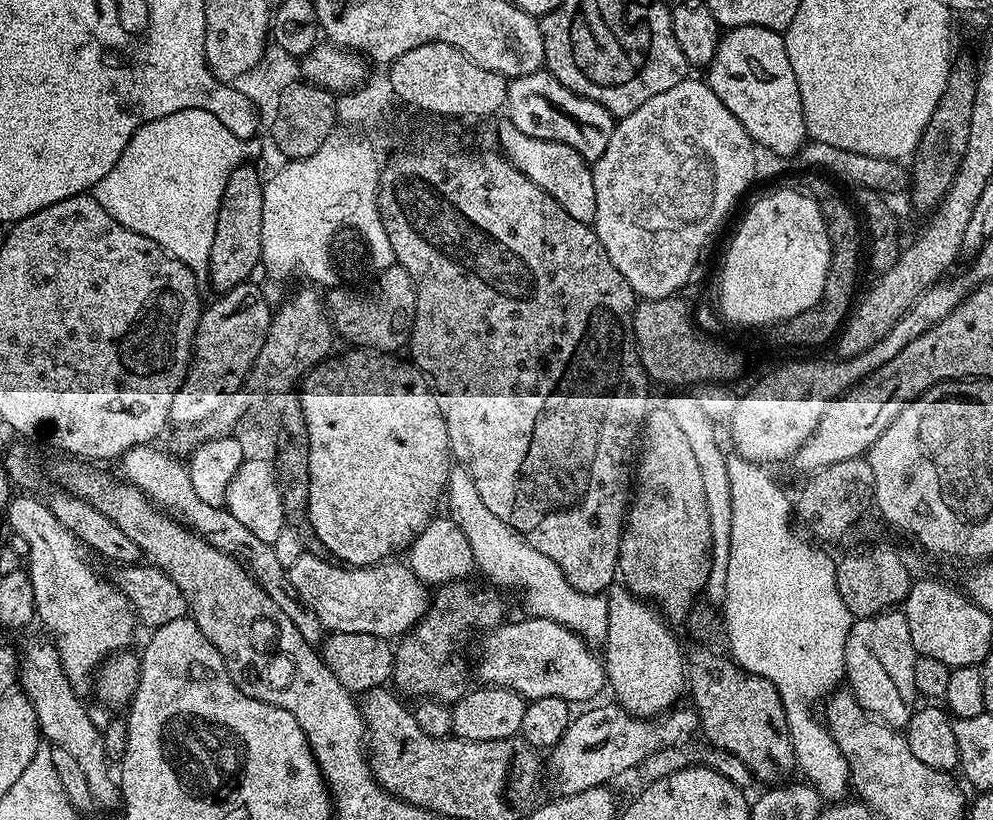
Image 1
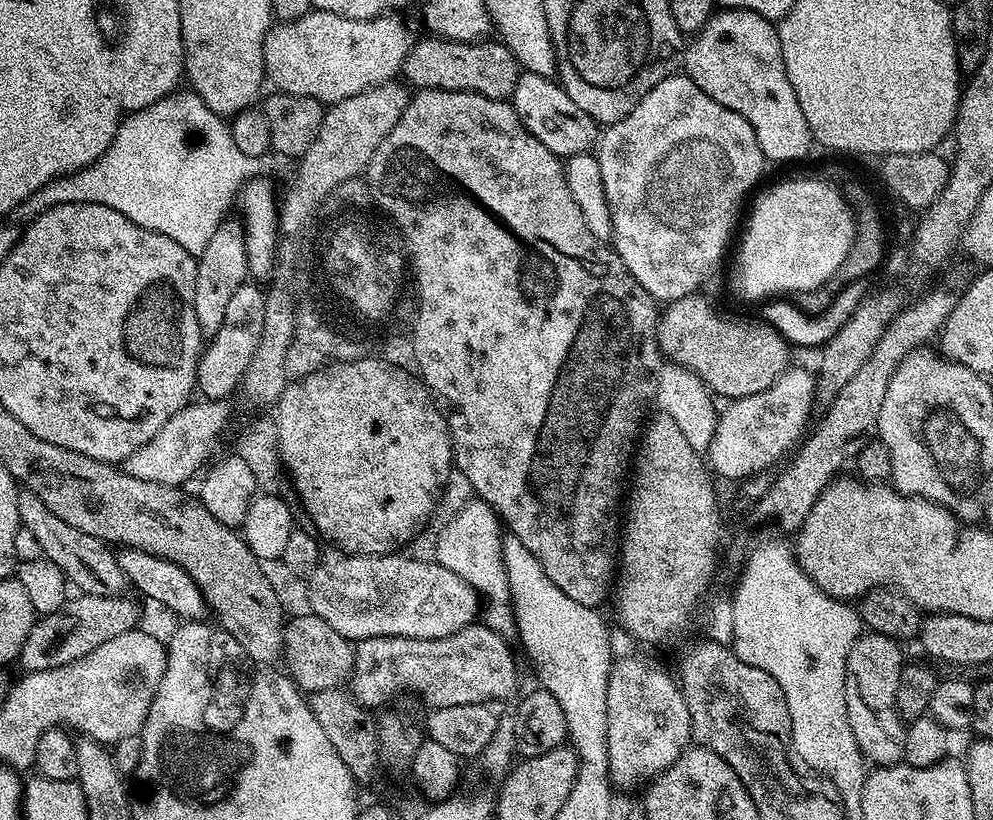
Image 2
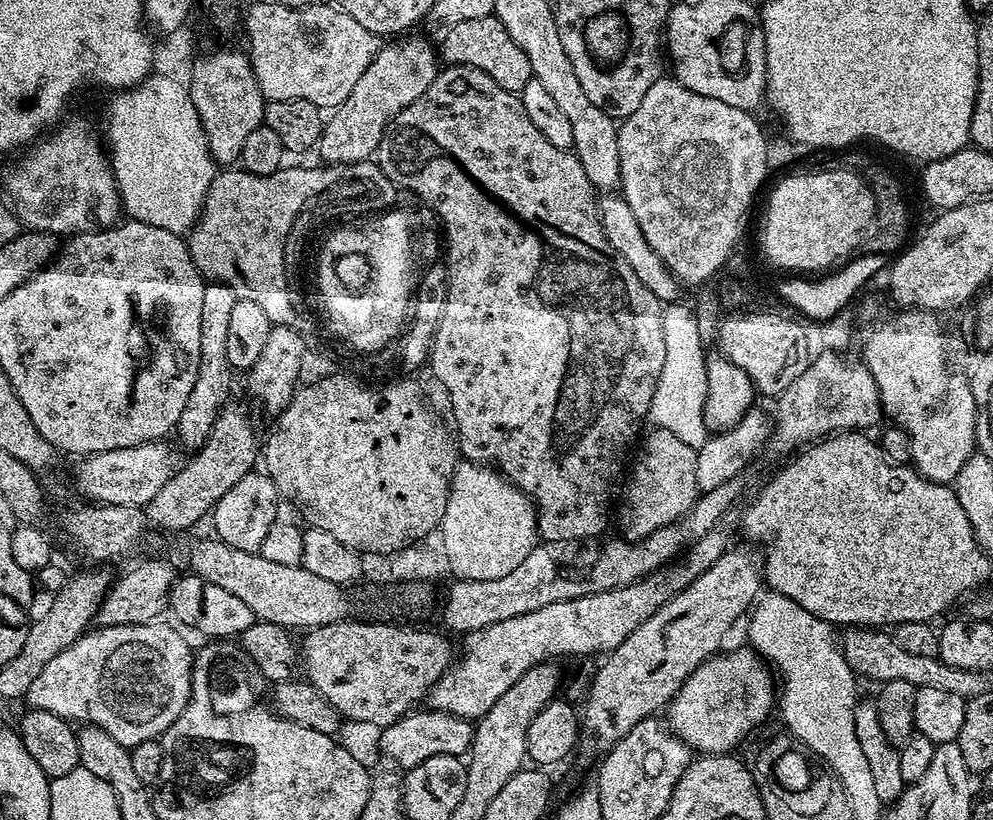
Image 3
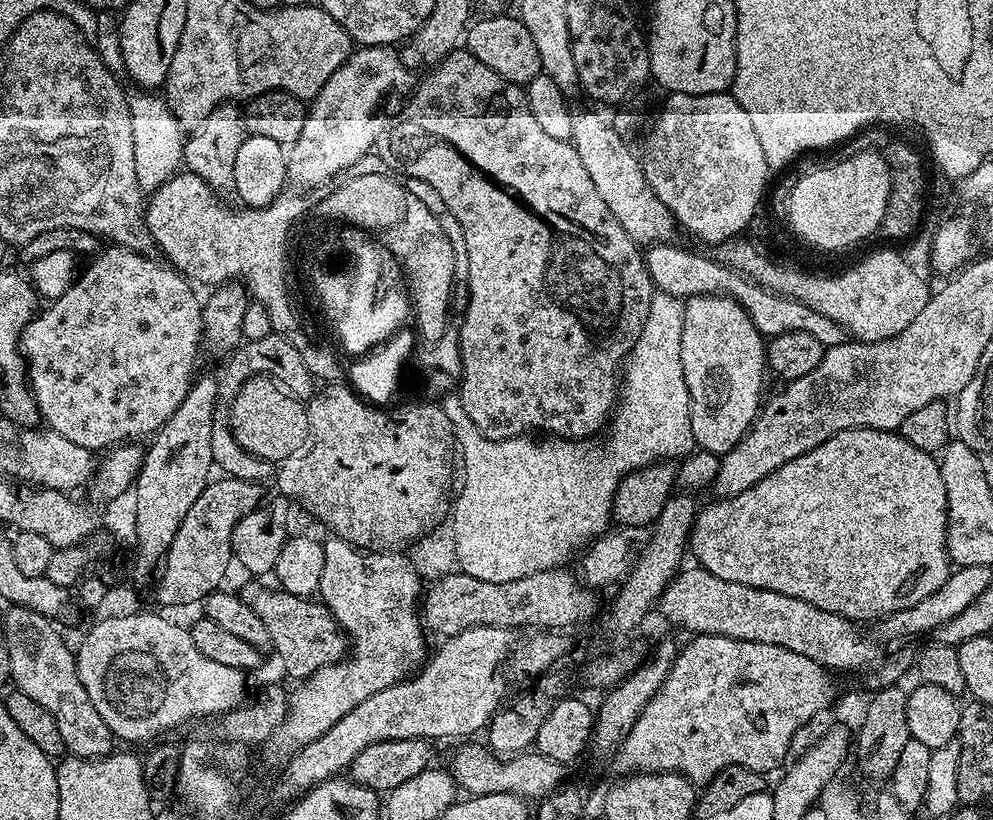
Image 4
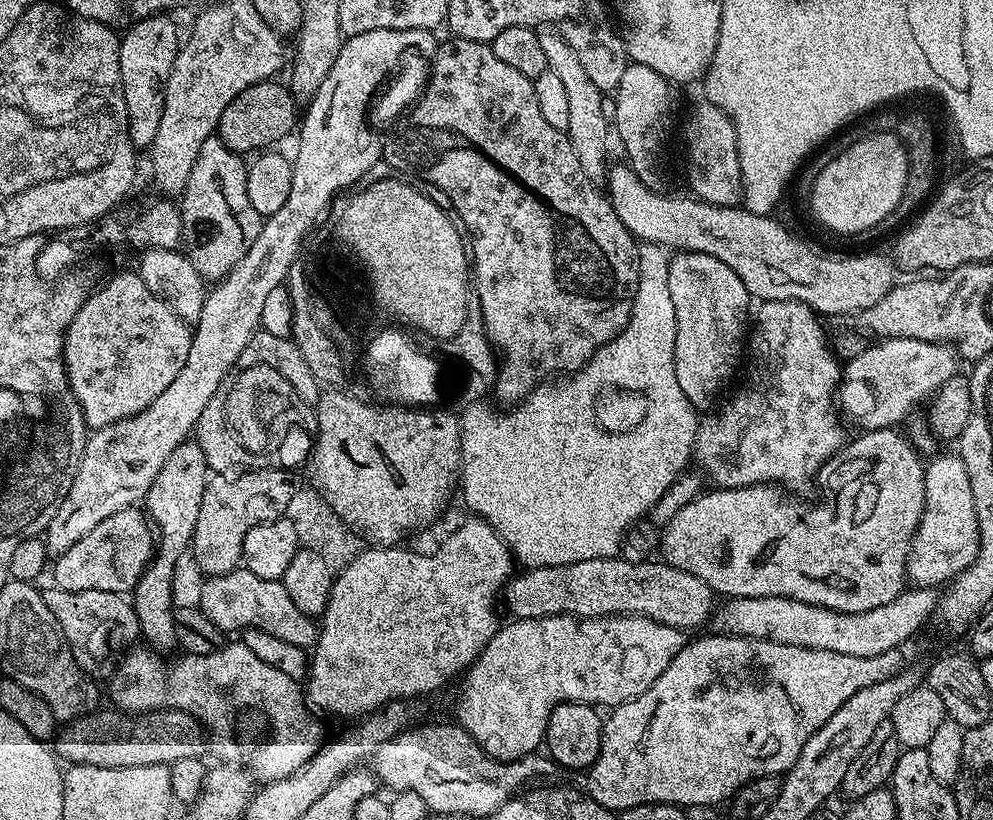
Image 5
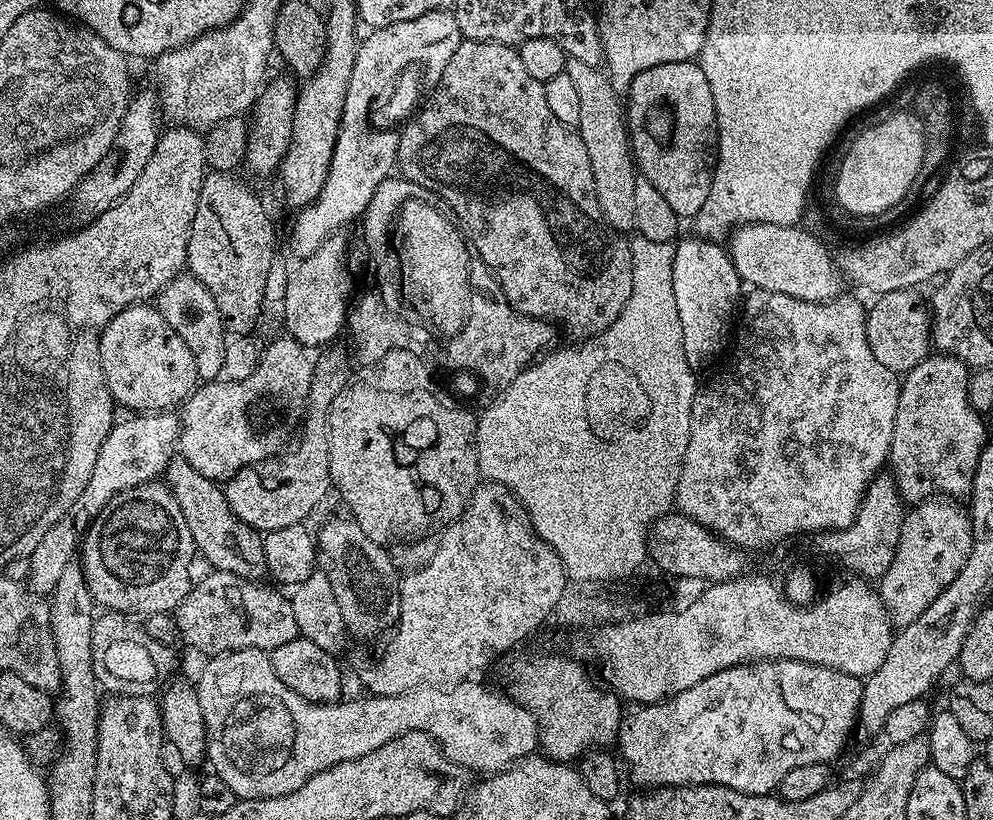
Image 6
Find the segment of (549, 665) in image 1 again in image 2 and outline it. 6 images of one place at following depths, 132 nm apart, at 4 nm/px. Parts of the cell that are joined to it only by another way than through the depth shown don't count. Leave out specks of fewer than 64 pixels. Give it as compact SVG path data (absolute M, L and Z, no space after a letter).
M477 622L450 634L446 638L419 640L418 638L402 638L401 636L383 636L382 638L366 638L355 645L356 661L350 681L350 695L363 708L369 710L383 709L399 692L413 692L421 696L429 705L429 709L461 706L467 703L491 705L492 700L507 701L516 690L516 656L505 637Z

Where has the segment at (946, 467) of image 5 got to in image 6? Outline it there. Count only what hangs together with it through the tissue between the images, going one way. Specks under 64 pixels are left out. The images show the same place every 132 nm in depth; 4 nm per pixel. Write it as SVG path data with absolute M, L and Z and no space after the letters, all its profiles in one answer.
M933 498L909 507L904 513L902 534L894 562L878 581L880 601L884 604L893 625L912 624L966 566L972 545L972 521L969 513L951 498Z

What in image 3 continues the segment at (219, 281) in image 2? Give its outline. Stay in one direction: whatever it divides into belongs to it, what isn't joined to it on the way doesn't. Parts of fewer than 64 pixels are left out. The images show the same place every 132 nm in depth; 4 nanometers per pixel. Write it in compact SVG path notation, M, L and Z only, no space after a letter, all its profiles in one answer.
M208 282L204 285L202 294L202 346L200 347L200 357L198 358L198 378L194 378L194 390L190 390L190 398L186 398L186 406L182 409L182 418L178 418L174 429L174 436L180 439L180 444L189 450L200 449L206 442L214 429L215 420L220 417L220 412L229 404L232 395L232 376L234 369L226 358L226 337L230 327L230 317L232 317L234 306L236 305L236 295L225 284Z

